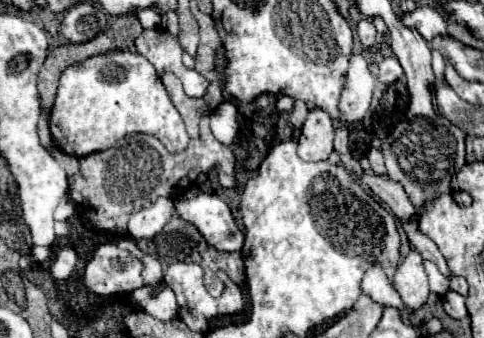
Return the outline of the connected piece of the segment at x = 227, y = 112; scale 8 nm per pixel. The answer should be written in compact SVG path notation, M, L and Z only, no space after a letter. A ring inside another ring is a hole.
M230 101L220 103L220 107L214 109L214 113L210 115L212 133L224 145L230 145L234 141L234 137L238 135L238 129L240 129L240 121L242 121L242 117L240 117L236 105Z

